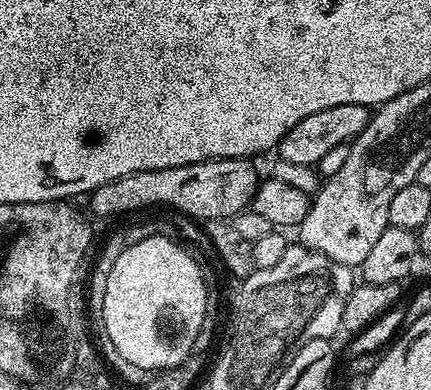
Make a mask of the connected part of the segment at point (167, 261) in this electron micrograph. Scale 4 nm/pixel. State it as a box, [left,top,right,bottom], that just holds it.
[99,236,210,372]

